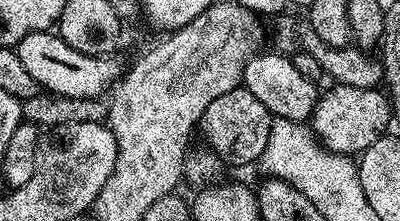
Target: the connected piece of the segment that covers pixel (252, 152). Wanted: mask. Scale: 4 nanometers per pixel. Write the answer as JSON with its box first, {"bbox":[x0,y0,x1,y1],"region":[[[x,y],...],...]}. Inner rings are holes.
{"bbox":[199,86,274,165],"region":[[[238,86],[227,94],[215,98],[211,106],[207,106],[205,113],[201,115],[199,132],[205,135],[204,143],[209,151],[214,152],[226,165],[252,164],[256,165],[261,155],[268,146],[268,136],[271,134],[274,122],[273,113],[255,98],[243,86]]]}

